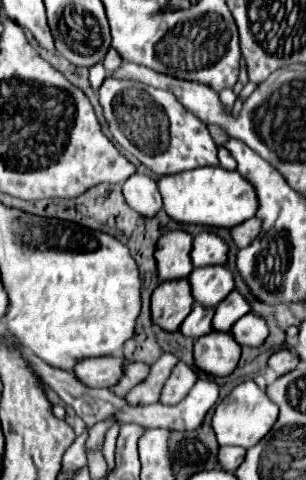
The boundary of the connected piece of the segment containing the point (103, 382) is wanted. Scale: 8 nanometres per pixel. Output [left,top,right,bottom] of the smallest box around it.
[76,356,126,388]

